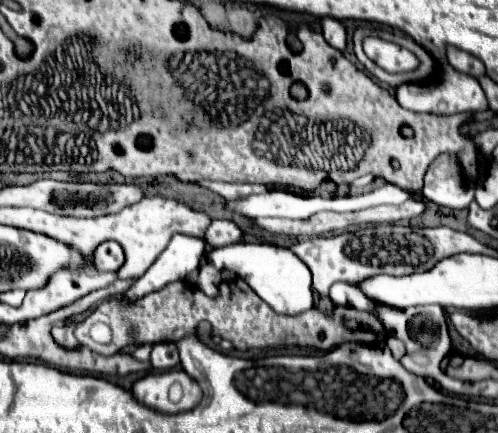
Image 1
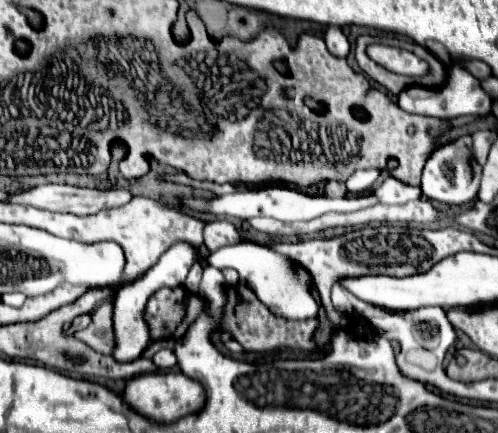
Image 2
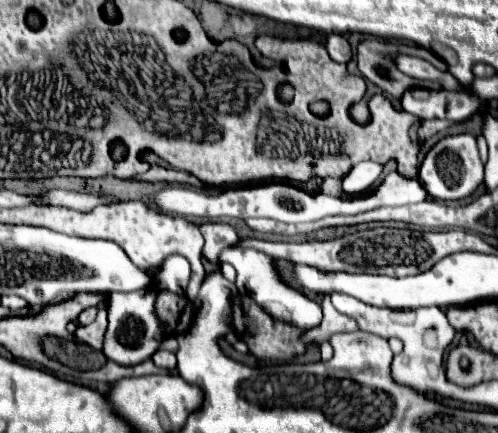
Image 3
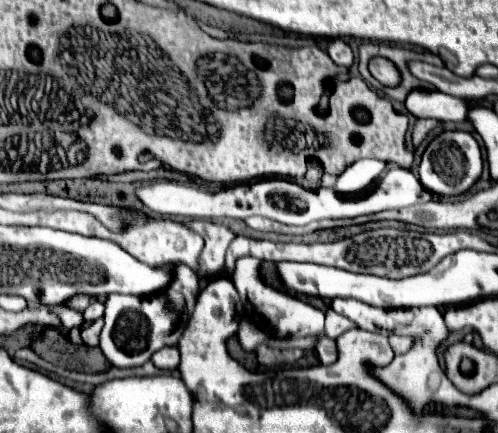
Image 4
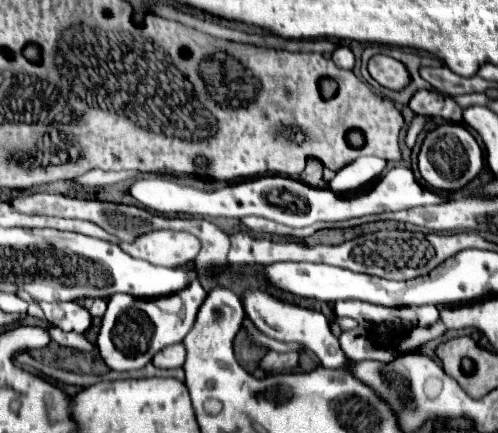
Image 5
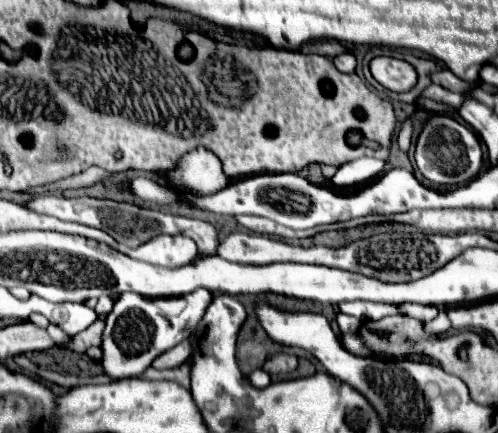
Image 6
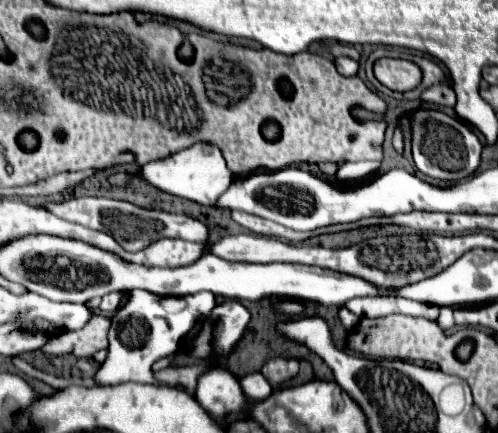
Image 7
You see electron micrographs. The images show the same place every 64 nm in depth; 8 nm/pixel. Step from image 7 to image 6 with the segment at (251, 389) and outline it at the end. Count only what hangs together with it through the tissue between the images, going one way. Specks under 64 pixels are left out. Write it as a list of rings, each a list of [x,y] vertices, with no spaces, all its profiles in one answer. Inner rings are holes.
[[[254,370],[250,376],[248,376],[248,382],[254,386],[254,388],[258,388],[258,390],[264,390],[266,386],[270,386],[270,376],[264,372],[264,370]]]

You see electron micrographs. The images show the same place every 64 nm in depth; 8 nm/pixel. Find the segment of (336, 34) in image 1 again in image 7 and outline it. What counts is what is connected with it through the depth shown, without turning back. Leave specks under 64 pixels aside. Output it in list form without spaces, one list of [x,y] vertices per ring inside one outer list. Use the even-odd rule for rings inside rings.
[[[336,58],[334,64],[342,76],[356,76],[358,72],[358,62],[354,62],[352,58]]]

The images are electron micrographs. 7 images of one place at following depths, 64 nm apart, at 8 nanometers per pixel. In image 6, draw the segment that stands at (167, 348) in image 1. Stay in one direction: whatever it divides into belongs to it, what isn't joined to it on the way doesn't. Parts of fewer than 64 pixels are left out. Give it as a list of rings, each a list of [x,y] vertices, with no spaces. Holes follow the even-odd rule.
[[[184,340],[184,342],[180,342],[178,346],[174,346],[172,350],[160,354],[160,356],[152,362],[152,368],[162,370],[162,368],[174,368],[174,366],[180,366],[180,364],[190,356],[190,352],[192,352],[192,350],[190,350],[190,342]]]

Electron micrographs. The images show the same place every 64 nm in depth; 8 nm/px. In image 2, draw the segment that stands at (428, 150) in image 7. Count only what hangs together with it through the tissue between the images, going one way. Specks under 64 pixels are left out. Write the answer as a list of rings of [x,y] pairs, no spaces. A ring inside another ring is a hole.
[[[462,136],[454,142],[446,142],[432,152],[422,172],[422,194],[430,200],[444,204],[466,204],[476,198],[482,178],[482,166],[476,162],[470,136]]]

